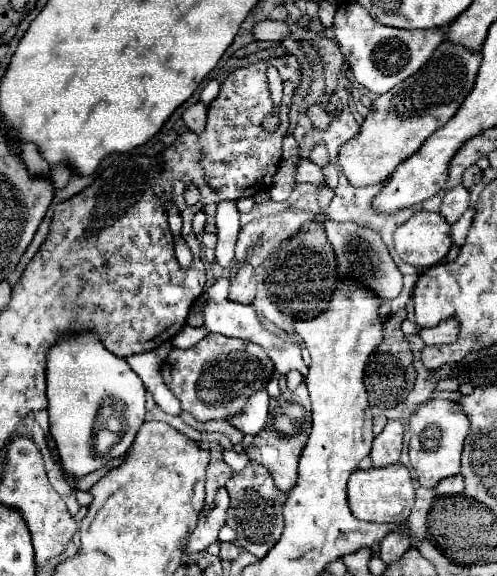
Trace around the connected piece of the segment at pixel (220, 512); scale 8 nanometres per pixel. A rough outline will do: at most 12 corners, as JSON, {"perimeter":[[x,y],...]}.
{"perimeter":[[221,487],[202,509],[187,553],[205,551],[225,525],[229,495]]}

